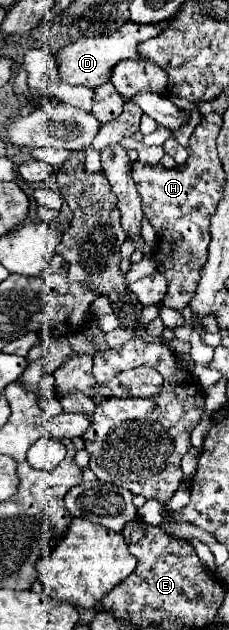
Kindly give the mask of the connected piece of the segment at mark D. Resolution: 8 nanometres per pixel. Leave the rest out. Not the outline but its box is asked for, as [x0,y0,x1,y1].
[56,22,164,88]

